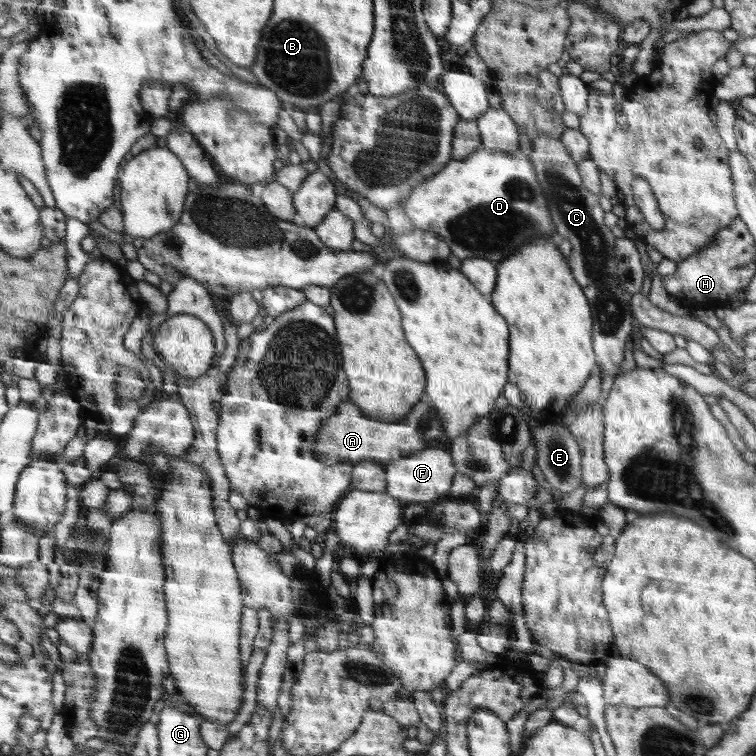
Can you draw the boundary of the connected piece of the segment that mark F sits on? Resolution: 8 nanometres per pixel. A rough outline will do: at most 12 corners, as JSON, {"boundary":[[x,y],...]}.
{"boundary":[[431,446],[387,463],[386,493],[406,504],[444,498],[458,472]]}

